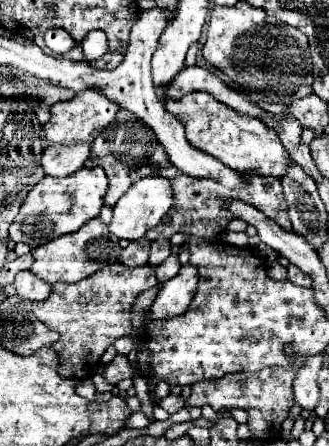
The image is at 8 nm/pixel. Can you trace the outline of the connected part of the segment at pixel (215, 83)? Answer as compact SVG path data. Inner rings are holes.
M188 66L188 68L184 68L172 80L172 84L168 86L168 92L166 94L170 98L182 98L184 94L194 92L194 90L206 90L216 100L224 102L226 106L230 106L236 112L246 114L246 116L256 116L258 118L258 116L264 116L266 114L266 116L270 116L276 122L280 122L284 118L292 118L294 120L292 114L268 114L268 112L264 112L258 104L252 104L250 100L242 98L242 92L226 86L210 68L204 68L204 66Z

